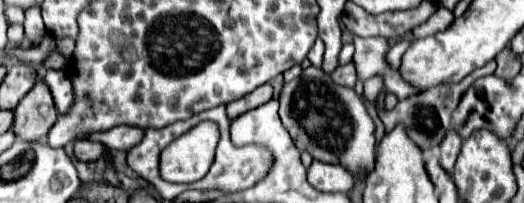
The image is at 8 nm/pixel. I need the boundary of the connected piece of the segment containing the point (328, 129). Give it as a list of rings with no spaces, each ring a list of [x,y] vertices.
[[[307,67],[303,73],[285,83],[277,95],[279,117],[299,151],[311,153],[323,163],[341,163],[357,175],[359,169],[373,169],[375,161],[375,125],[367,113],[365,101],[353,89],[333,85],[331,77],[319,67]]]

